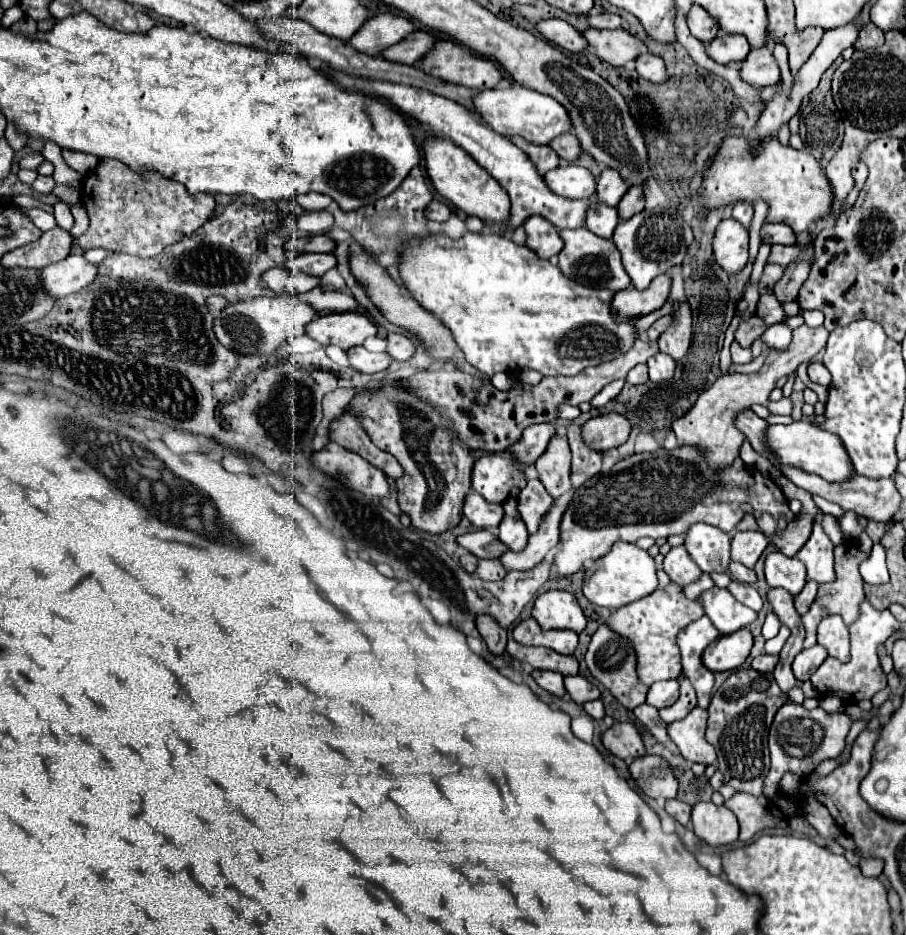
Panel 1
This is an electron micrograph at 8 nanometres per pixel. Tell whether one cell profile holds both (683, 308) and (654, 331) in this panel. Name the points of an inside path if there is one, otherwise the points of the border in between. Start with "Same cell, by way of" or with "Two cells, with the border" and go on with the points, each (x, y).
Two cells, with the border (656, 342), (659, 340), (659, 337), (665, 331), (667, 331), (667, 329), (674, 323), (673, 316)

